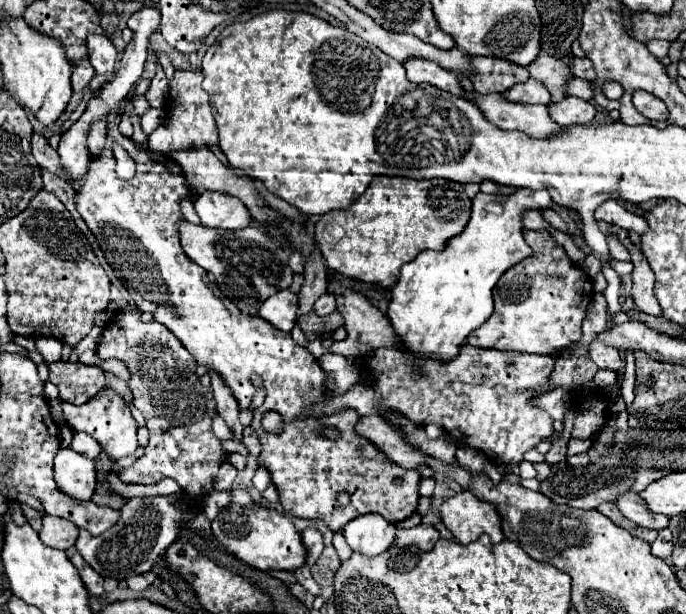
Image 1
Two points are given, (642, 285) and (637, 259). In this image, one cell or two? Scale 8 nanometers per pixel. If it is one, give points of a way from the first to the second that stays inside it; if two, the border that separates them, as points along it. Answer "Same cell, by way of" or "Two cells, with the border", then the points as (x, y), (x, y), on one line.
Same cell, by way of (641, 272)

